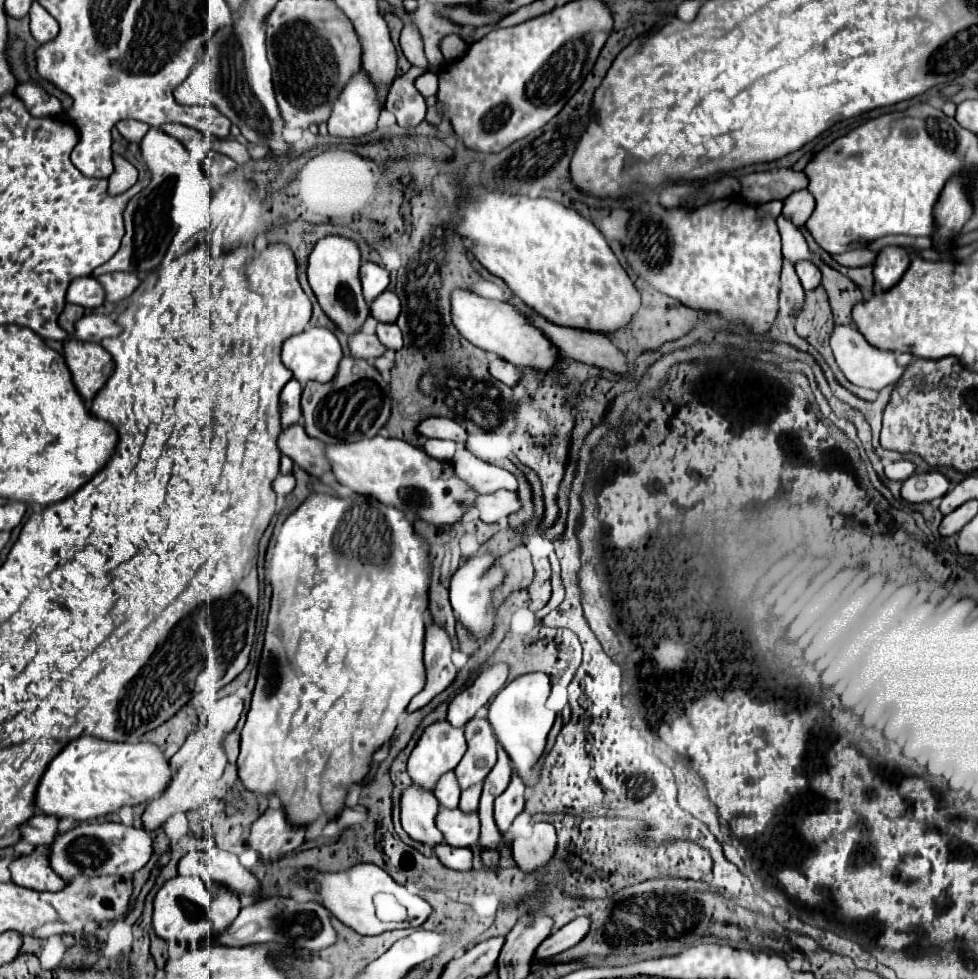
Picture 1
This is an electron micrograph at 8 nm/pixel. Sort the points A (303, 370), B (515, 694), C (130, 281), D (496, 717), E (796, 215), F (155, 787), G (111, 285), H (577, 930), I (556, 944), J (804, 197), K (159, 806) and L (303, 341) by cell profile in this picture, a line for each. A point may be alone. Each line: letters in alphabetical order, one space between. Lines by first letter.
A L
B D
C G
E J
F
H I
K

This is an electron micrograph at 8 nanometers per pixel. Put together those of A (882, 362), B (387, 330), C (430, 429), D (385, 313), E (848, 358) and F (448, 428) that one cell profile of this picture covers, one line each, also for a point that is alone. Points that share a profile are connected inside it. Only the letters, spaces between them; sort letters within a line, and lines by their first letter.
A E
B
C F
D

